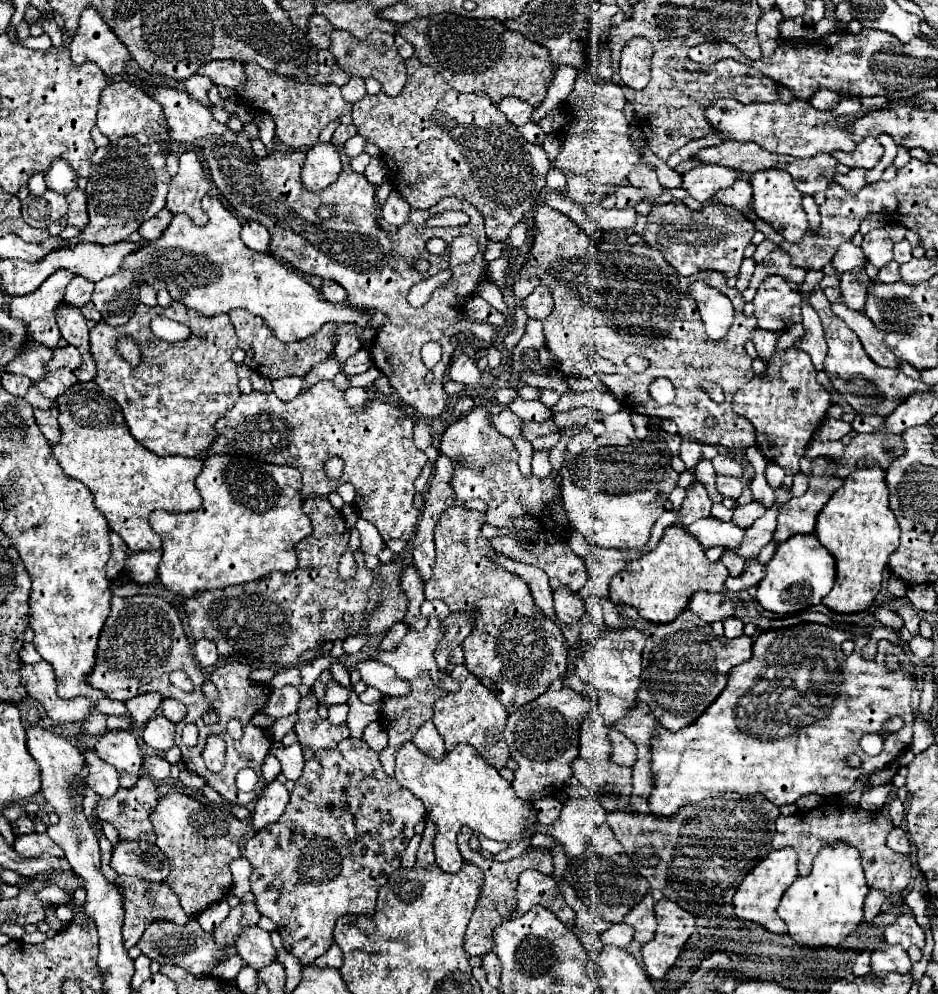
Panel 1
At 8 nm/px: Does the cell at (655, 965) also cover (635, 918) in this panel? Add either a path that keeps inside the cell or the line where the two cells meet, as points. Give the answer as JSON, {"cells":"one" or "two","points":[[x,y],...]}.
{"cells":"two","points":[[643,946],[653,939],[653,936],[656,932],[657,921],[653,910],[655,903]]}

